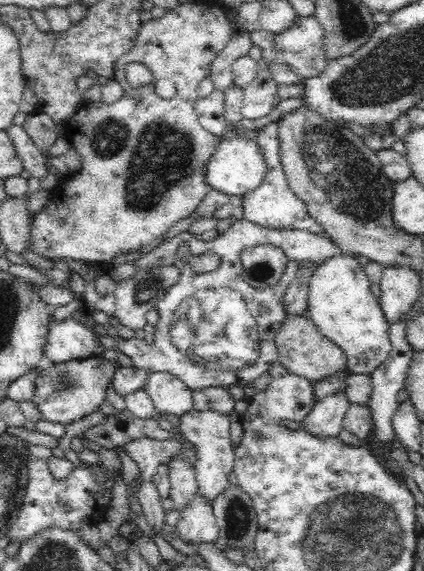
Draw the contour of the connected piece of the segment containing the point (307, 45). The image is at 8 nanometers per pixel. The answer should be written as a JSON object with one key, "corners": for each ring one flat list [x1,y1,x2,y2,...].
{"corners":[[297,16,296,21,273,39,273,47,296,75,304,79,324,71,324,28,310,16]]}

